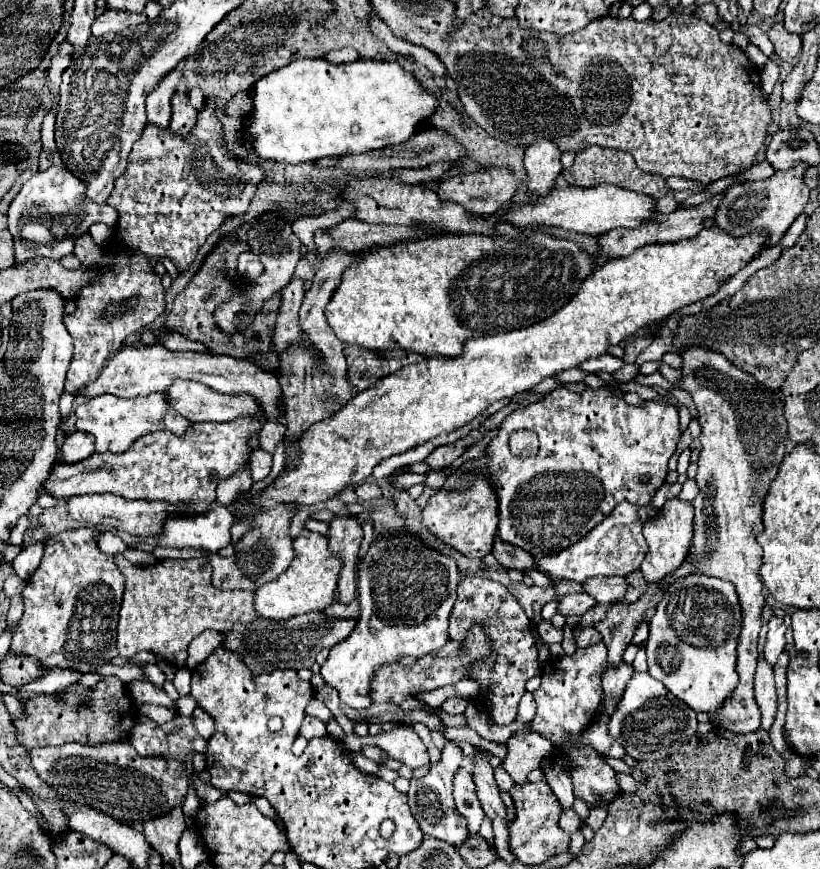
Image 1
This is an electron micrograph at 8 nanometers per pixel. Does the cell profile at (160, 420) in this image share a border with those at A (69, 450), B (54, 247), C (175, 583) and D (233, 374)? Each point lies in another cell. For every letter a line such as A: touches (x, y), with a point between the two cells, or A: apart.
A: touches (89, 433)
B: apart
C: apart
D: touches (127, 397)

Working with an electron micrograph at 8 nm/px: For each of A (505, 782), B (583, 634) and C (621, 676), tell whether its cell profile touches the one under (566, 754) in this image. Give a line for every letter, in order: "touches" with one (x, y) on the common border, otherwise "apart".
A: apart
B: touches (589, 645)
C: touches (599, 683)

